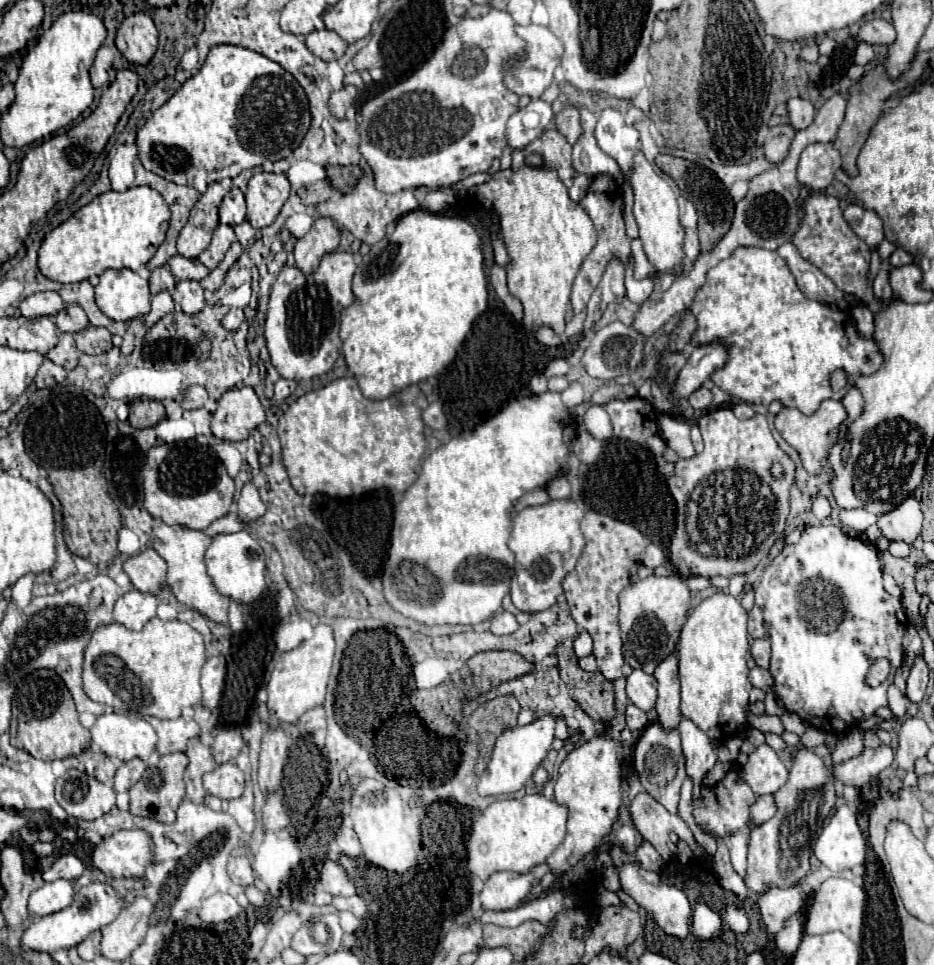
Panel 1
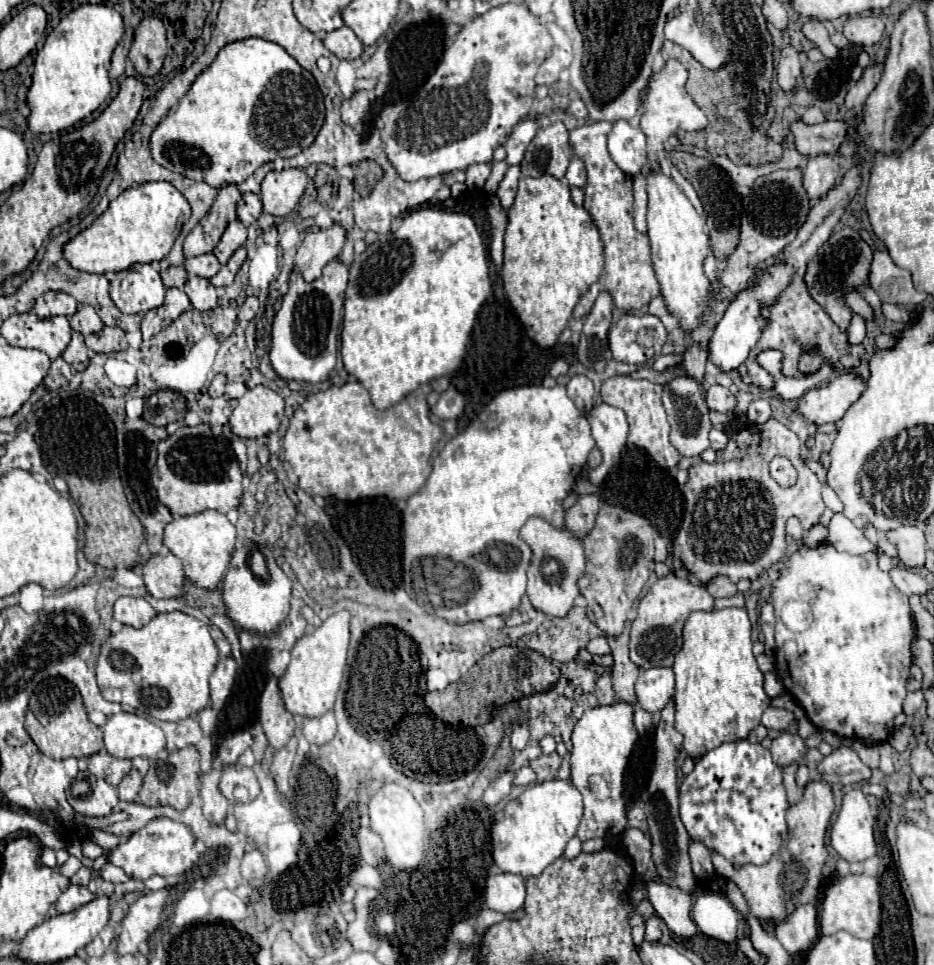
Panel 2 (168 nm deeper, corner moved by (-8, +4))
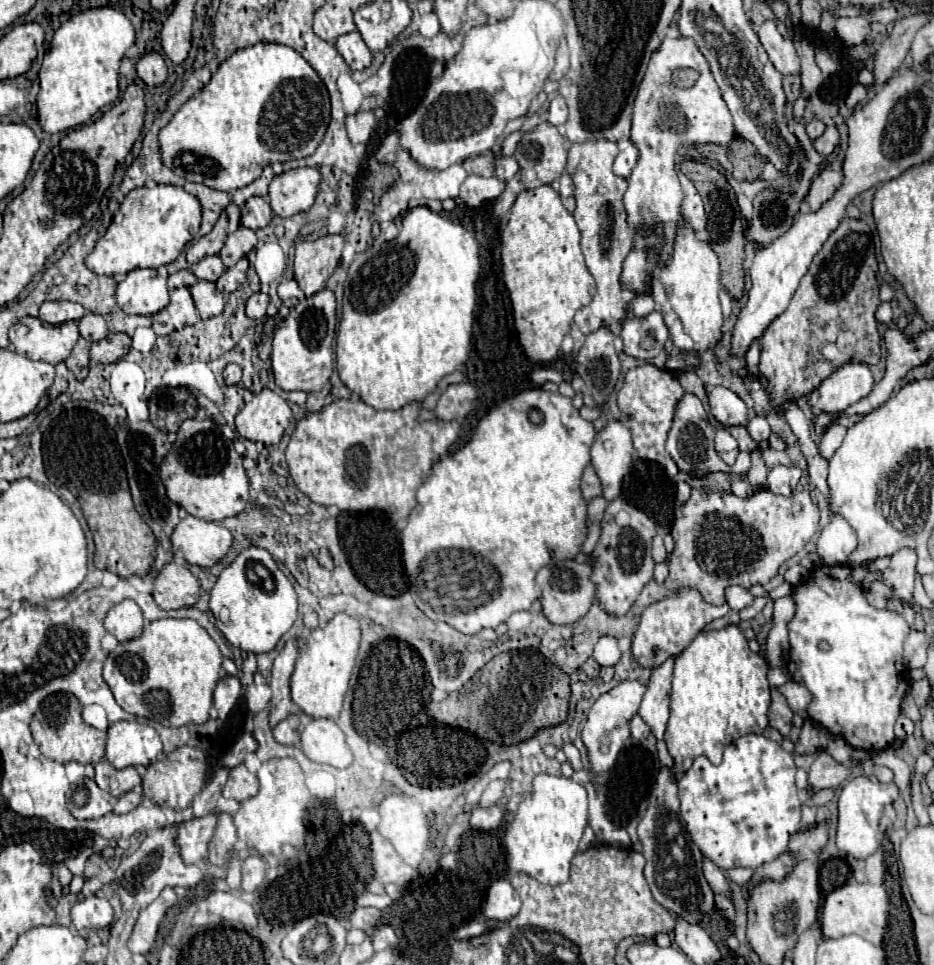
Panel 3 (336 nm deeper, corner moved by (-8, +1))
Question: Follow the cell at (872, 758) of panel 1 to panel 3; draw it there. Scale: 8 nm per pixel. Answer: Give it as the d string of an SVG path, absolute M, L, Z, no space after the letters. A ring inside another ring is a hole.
M820 751L816 755L816 761L812 763L808 775L810 775L808 781L814 791L838 789L842 785L842 781L846 781L846 777L850 775L850 767L836 763L826 751Z

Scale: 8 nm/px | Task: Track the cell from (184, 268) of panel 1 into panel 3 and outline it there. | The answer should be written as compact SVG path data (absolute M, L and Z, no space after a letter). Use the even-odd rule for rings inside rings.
M212 255L212 257L204 257L200 263L192 265L190 271L198 277L198 279L206 279L206 281L216 281L222 273L224 273L224 263L218 255Z

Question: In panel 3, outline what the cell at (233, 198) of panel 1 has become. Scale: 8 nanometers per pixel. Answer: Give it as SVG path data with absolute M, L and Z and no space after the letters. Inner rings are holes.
M250 197L242 207L242 225L248 229L262 229L272 221L272 209L268 199Z

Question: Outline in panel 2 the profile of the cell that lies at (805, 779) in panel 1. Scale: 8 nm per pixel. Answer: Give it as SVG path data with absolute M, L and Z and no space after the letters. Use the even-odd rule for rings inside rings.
M810 780L804 786L800 802L788 808L788 814L786 814L788 834L784 838L784 846L780 848L780 852L762 866L746 864L738 872L722 854L712 852L712 864L716 874L736 882L746 902L750 904L752 914L758 916L760 920L778 922L786 918L796 906L816 900L820 878L822 878L822 866L828 858L824 836L826 836L826 828L830 824L832 812L834 812L834 796L832 796L830 784L824 780Z

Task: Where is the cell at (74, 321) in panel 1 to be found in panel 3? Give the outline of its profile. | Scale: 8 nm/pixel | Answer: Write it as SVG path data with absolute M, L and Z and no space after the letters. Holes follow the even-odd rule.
M86 313L78 321L78 329L80 329L80 335L86 341L100 341L100 339L104 339L108 335L108 327L106 327L104 317L96 315L96 313Z

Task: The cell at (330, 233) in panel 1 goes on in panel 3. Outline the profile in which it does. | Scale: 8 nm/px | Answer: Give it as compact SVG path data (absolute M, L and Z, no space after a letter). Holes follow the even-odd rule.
M326 235L316 241L302 241L296 245L294 277L306 297L324 289L328 277L334 273L344 239L340 235Z

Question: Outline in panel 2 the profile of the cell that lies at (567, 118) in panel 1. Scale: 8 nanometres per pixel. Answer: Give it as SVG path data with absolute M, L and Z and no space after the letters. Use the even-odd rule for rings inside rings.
M594 122L594 124L582 124L574 130L570 130L570 142L574 146L576 156L580 156L588 170L588 182L582 188L584 190L584 208L592 214L596 226L600 228L602 240L604 240L604 254L606 264L600 274L600 278L582 294L574 308L574 318L586 316L598 292L608 290L612 294L612 300L616 308L625 312L637 311L648 304L654 296L660 294L660 282L656 282L656 272L650 258L650 242L646 234L636 232L634 220L632 220L632 178L624 174L616 162L612 162L606 138L610 134L612 124L610 122Z

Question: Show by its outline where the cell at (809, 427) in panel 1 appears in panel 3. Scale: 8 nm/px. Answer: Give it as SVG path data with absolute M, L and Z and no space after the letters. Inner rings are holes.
M848 363L838 367L822 385L808 397L810 405L820 411L844 411L858 403L874 387L872 373L866 363Z

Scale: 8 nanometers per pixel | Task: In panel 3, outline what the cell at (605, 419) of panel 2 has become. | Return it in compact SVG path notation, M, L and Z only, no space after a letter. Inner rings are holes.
M608 423L592 445L592 467L602 483L602 496L608 501L616 499L622 491L622 479L632 463L630 431L620 423Z

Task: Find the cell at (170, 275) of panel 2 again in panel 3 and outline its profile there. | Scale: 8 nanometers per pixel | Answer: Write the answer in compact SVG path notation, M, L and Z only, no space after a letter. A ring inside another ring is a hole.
M186 269L186 271L178 271L178 273L172 273L168 277L168 289L176 289L176 287L192 287L196 283L196 275Z

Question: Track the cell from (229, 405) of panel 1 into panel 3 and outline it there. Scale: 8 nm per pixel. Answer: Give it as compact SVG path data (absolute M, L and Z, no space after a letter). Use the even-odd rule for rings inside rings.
M262 389L236 415L236 429L250 441L278 445L292 417L288 403L274 391Z

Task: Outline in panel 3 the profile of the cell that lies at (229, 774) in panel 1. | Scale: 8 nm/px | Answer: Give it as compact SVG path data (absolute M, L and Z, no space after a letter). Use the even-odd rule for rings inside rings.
M238 765L230 771L230 777L224 785L222 795L226 799L236 799L236 801L246 801L248 797L256 795L258 791L258 777L250 773L244 765Z

